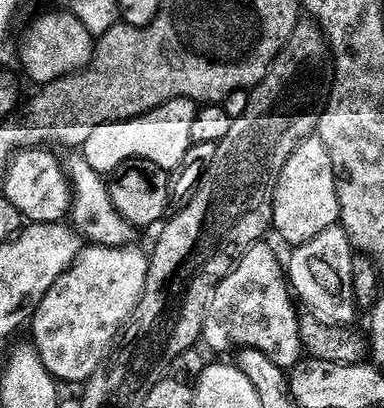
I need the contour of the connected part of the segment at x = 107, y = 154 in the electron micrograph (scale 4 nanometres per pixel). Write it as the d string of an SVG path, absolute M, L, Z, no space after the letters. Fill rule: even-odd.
M176 98L131 121L105 122L91 132L81 147L81 153L91 168L102 176L114 173L119 164L133 158L146 159L158 164L162 170L176 171L175 168L184 165L186 154L193 145L191 128L198 109L198 103L189 98Z

